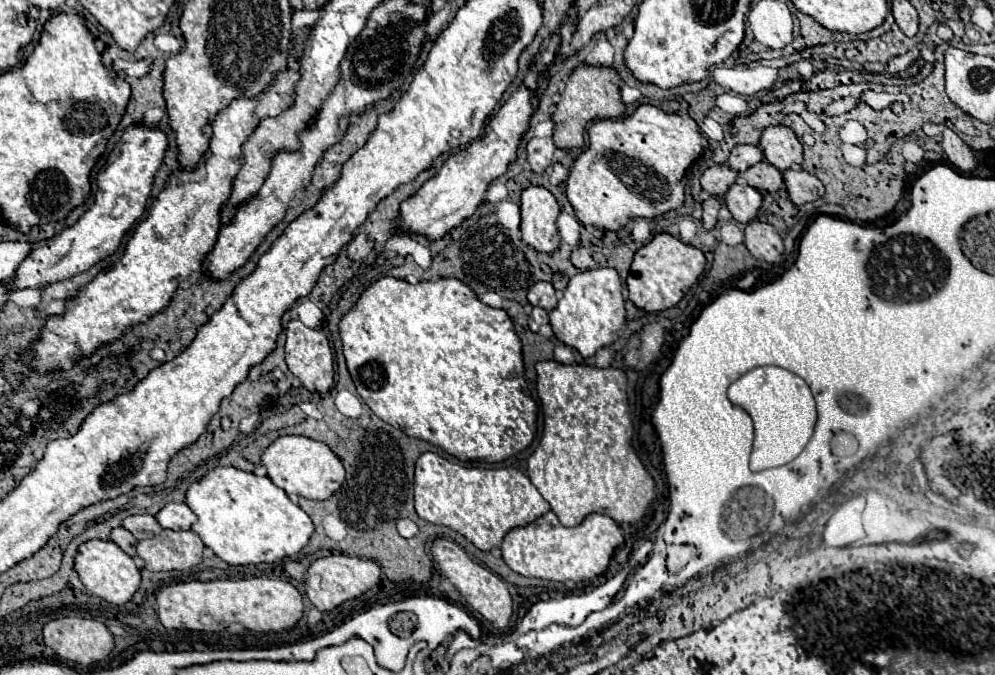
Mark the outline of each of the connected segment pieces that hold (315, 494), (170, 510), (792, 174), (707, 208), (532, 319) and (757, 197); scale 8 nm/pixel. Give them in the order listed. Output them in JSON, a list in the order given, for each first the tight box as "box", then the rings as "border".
[{"box":[263,435,345,499],"border":[[[283,435],[277,437],[263,453],[263,465],[267,467],[267,477],[287,491],[287,495],[295,493],[305,499],[327,499],[331,497],[345,481],[345,469],[343,461],[339,461],[339,455],[325,445],[323,441],[315,441],[309,437],[299,435]]]},{"box":[155,503,195,531],"border":[[[167,503],[155,519],[165,527],[165,529],[185,529],[189,531],[191,525],[195,523],[195,513],[185,505],[185,503]]]},{"box":[783,169,825,205],"border":[[[787,169],[787,171],[783,171],[783,181],[785,181],[785,187],[787,187],[789,199],[795,205],[811,203],[811,201],[817,201],[825,195],[823,183],[815,175],[807,173],[805,169]]]},{"box":[703,197,719,229],"border":[[[707,197],[703,201],[703,227],[705,229],[713,229],[717,223],[717,213],[719,213],[719,199],[717,197]]]},{"box":[529,307,549,331],"border":[[[533,307],[531,315],[529,315],[529,329],[531,331],[539,331],[539,327],[543,323],[549,323],[549,313],[545,309],[539,309],[539,307]]]},{"box":[725,183,763,223],"border":[[[735,183],[725,193],[725,205],[729,207],[733,219],[739,223],[749,223],[751,219],[755,219],[761,203],[763,203],[761,193],[749,185]]]}]

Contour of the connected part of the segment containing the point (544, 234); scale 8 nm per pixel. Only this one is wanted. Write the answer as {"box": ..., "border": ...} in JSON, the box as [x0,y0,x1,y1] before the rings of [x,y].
{"box":[521,187,559,253],"border":[[[529,187],[521,195],[521,235],[537,251],[551,253],[559,247],[559,203],[545,187]]]}

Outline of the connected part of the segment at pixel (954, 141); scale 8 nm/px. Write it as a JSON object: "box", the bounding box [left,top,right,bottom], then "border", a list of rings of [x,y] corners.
{"box":[941,129,975,173],"border":[[[945,129],[945,131],[943,131],[941,147],[943,147],[949,163],[955,165],[957,169],[969,173],[969,171],[975,167],[973,151],[963,143],[963,139],[961,139],[955,131],[951,131],[951,129]]]}

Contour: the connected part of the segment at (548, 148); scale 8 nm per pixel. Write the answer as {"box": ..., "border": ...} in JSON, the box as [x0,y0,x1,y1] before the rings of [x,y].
{"box":[527,137,555,173],"border":[[[533,137],[527,143],[527,159],[531,163],[531,169],[535,173],[541,173],[543,169],[547,169],[553,161],[553,153],[555,153],[555,143],[553,137]]]}

